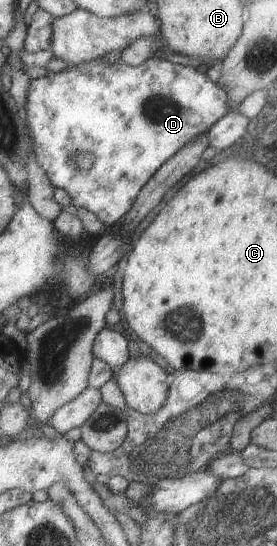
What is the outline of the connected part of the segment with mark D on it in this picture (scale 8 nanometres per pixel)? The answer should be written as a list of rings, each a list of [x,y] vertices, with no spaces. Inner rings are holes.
[[[158,56],[151,57],[148,61],[136,67],[126,65],[121,60],[112,64],[101,61],[93,64],[80,63],[80,65],[69,65],[60,72],[52,72],[46,75],[46,77],[38,77],[38,79],[32,80],[29,86],[28,99],[26,99],[26,115],[38,163],[46,170],[48,177],[56,188],[66,189],[70,193],[70,197],[72,197],[76,207],[84,207],[84,209],[94,213],[108,229],[116,227],[125,219],[125,215],[134,207],[134,203],[136,203],[138,196],[142,193],[144,185],[156,175],[156,172],[168,159],[174,157],[186,143],[190,143],[192,139],[196,139],[202,133],[212,129],[224,117],[224,114],[233,110],[230,105],[228,90],[224,89],[223,85],[218,85],[218,83],[212,81],[212,78],[208,77],[207,73],[200,73],[196,67],[172,63],[172,61],[166,61]],[[82,153],[89,153],[93,158],[93,164],[88,171],[78,167],[78,157]]]

